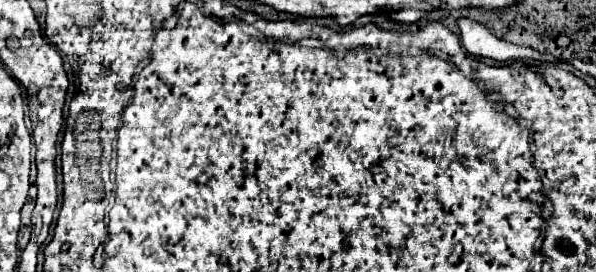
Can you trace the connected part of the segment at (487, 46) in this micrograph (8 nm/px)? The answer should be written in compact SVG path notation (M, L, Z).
M467 18L457 21L461 31L461 43L465 51L473 57L487 57L495 61L547 61L555 63L551 55L539 55L529 47L519 47L507 41L501 41L489 33L487 27Z

